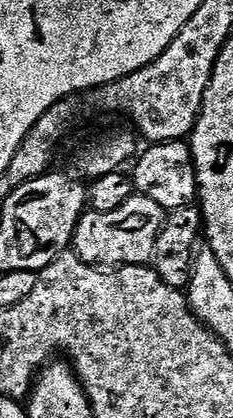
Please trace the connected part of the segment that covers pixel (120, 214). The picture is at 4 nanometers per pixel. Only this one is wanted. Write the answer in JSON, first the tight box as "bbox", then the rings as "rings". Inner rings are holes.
{"bbox":[72,195,167,267],"rings":[[[134,195],[116,211],[106,213],[86,212],[73,236],[72,248],[78,257],[88,265],[98,267],[120,267],[122,265],[149,265],[153,260],[155,239],[163,227],[167,211],[147,199]]]}

